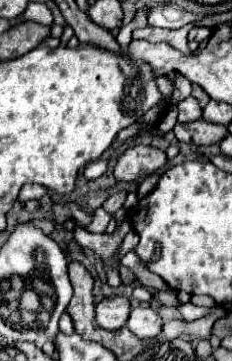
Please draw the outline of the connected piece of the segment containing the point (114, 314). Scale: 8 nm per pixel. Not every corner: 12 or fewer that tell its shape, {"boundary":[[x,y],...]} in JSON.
{"boundary":[[103,297],[97,303],[97,323],[115,331],[127,323],[129,299]]}

